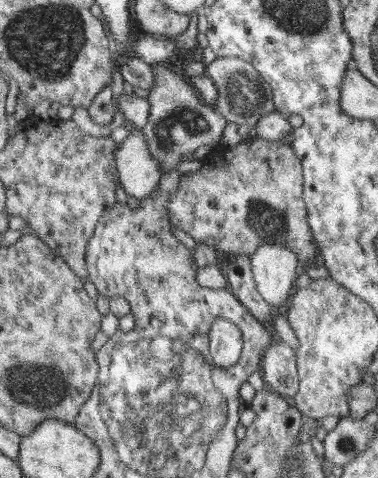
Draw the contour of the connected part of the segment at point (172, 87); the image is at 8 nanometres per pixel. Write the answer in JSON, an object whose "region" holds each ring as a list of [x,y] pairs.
{"region":[[[170,63],[152,64],[152,73],[155,82],[148,96],[150,115],[142,129],[149,152],[160,162],[163,174],[175,169],[183,154],[193,153],[199,146],[217,145],[222,138],[227,120],[203,102],[194,86],[185,81],[181,73],[177,74]]]}

